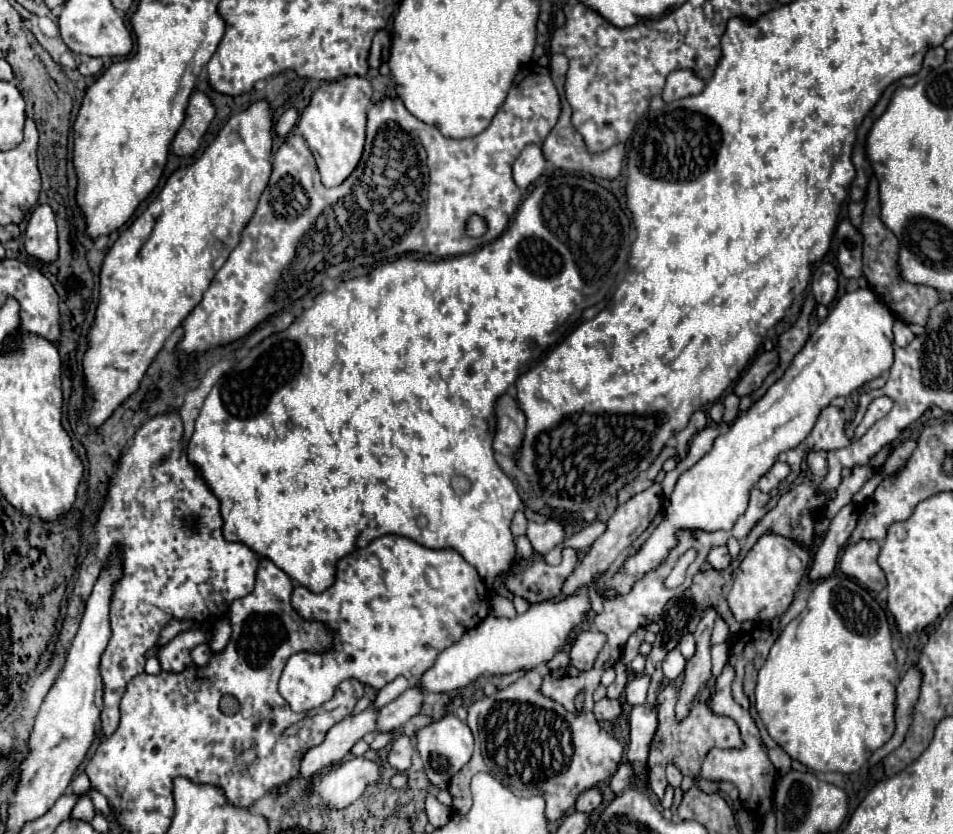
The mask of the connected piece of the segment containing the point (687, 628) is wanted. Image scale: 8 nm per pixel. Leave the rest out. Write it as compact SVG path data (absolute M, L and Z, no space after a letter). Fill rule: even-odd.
M707 570L707 572L695 574L691 588L685 590L685 592L681 594L681 598L673 600L673 602L667 606L665 614L657 620L657 624L661 626L661 630L659 630L659 634L657 634L657 640L653 642L653 650L651 650L649 656L647 656L647 670L661 670L661 662L663 662L663 658L667 656L667 652L677 646L677 642L681 640L681 636L683 636L685 632L691 632L691 622L693 622L693 618L697 616L697 622L701 620L701 610L705 612L707 608L713 606L717 612L719 612L719 610L725 612L725 618L727 618L729 626L733 626L733 628L737 626L737 622L735 622L735 618L731 616L729 606L727 606L727 602L725 602L723 586L725 586L725 578L723 578L721 572L717 572L717 570Z

